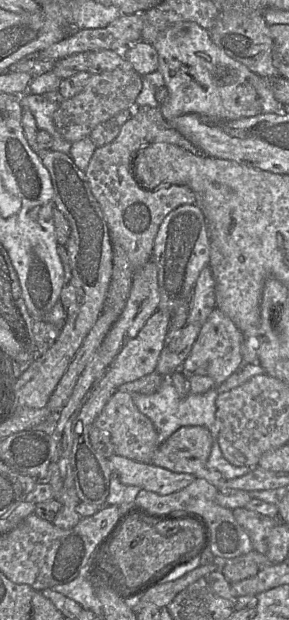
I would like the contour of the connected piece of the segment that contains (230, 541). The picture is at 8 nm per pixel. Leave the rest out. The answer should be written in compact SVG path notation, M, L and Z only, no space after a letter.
M196 478L190 485L168 495L159 495L141 489L134 505L153 514L201 517L209 527L210 548L216 559L232 559L245 555L253 550L252 542L242 526L235 520L232 510L217 504L215 498L218 492L218 488L207 480Z

